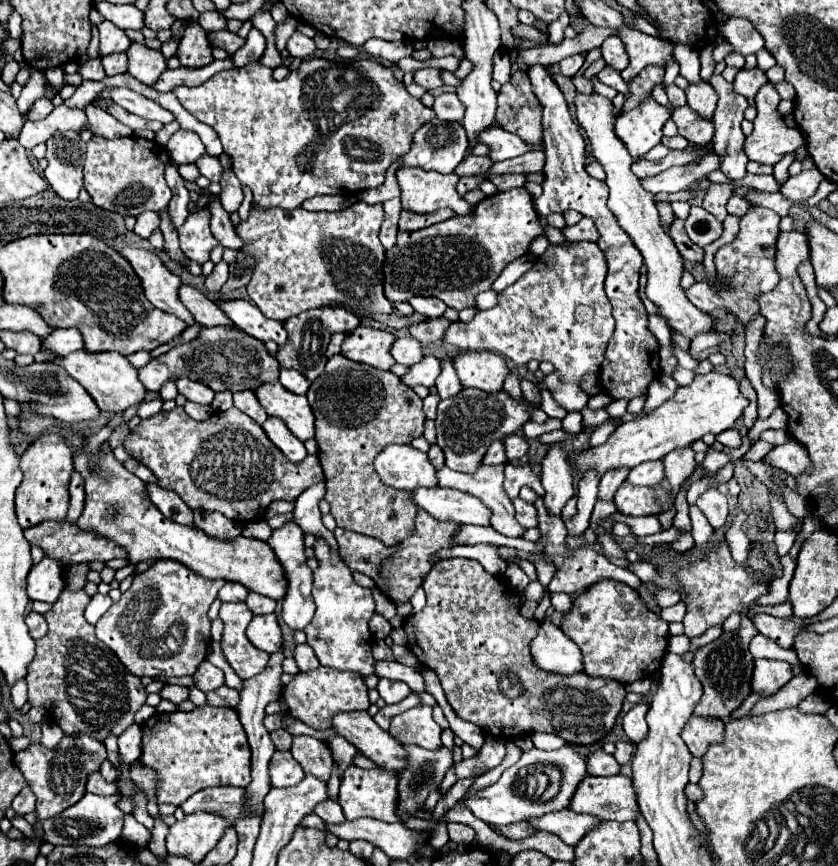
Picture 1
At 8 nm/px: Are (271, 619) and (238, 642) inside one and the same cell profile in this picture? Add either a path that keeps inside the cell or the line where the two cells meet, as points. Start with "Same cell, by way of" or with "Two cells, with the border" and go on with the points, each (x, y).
Two cells, with the border (254, 615), (251, 622), (249, 622), (249, 626), (247, 626), (247, 638), (253, 643), (253, 646), (271, 655)

